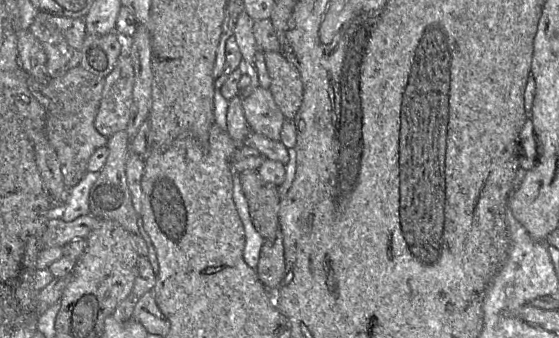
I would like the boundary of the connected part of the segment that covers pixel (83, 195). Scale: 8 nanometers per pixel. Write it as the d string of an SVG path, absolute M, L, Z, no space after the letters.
M87 172L82 180L73 188L68 189L65 202L56 215L65 222L71 222L76 218L90 213L89 195L100 172Z

